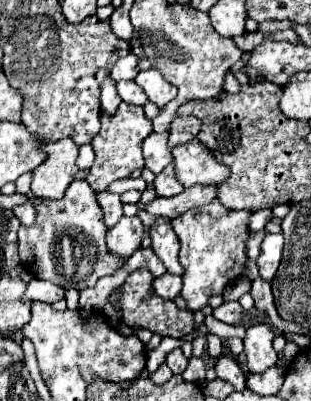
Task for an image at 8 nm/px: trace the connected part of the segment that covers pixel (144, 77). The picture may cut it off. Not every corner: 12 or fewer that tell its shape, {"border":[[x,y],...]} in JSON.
{"border":[[157,69],[139,71],[135,83],[165,107],[177,95]]}

